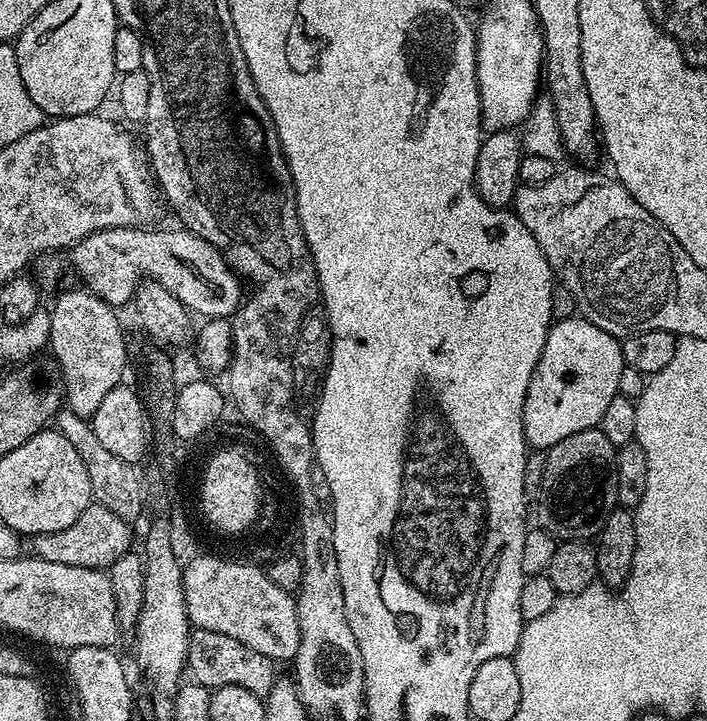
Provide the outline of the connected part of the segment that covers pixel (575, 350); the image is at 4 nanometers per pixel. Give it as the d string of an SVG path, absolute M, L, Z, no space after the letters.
M579 314L553 323L548 329L546 346L538 366L530 378L528 397L524 403L524 433L533 449L547 450L562 442L562 438L570 438L570 434L578 434L599 425L602 414L606 414L606 406L610 406L618 394L618 377L625 366L620 345L621 341L617 337L594 326L594 322L585 320Z

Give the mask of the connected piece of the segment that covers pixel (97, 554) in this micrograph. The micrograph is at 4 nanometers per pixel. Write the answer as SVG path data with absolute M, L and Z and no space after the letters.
M93 502L86 510L82 510L82 514L78 514L78 522L74 522L74 526L66 526L66 530L40 532L31 537L31 555L35 559L58 562L62 566L107 570L133 547L131 527L133 528L133 525L129 521L119 517L106 505Z

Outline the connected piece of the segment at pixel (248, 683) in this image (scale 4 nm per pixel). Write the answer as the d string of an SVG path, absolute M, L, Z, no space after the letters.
M195 629L188 638L187 671L192 672L191 679L197 684L215 690L222 686L242 686L242 690L250 690L250 694L266 698L273 684L278 679L277 665L266 654L258 654L258 650L250 650L250 646L242 646L238 638L226 638L226 634L218 634L214 630Z

